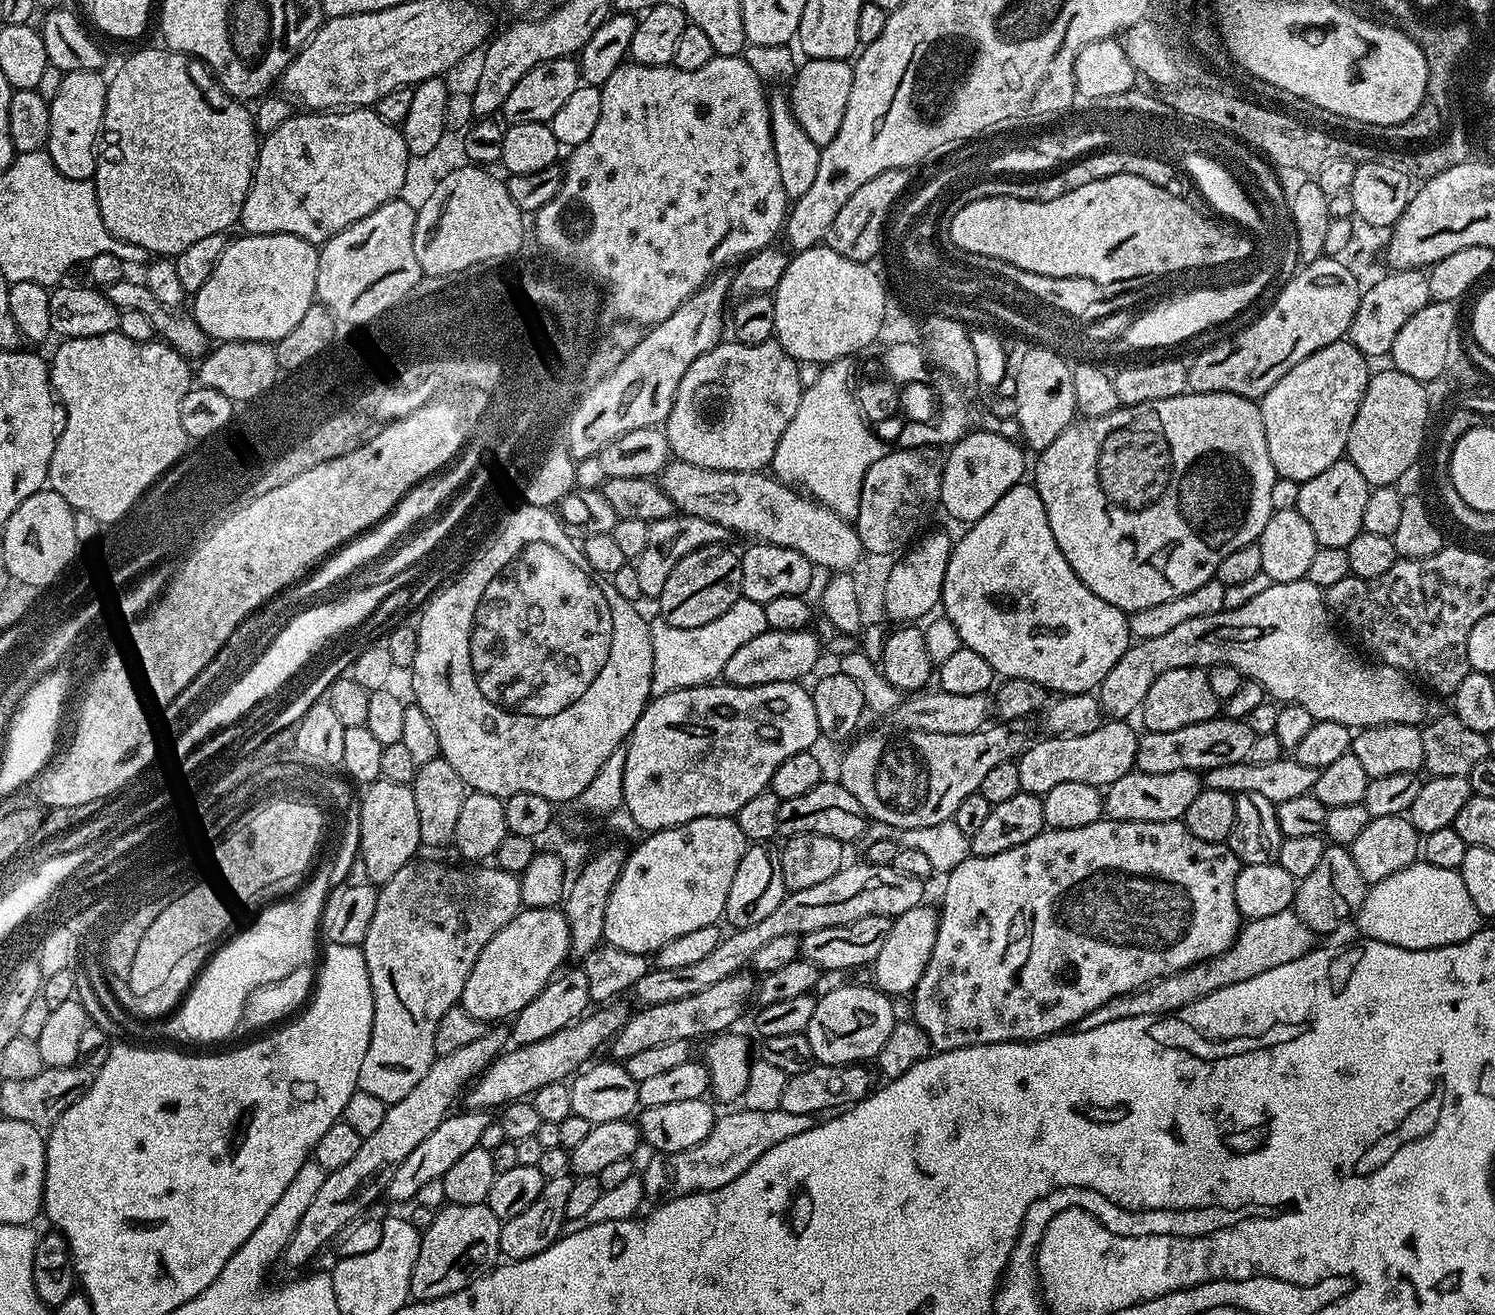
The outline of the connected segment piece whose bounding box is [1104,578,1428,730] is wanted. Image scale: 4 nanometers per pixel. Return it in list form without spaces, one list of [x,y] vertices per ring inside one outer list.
[[[1305,578],[1285,584],[1269,583],[1261,587],[1254,598],[1237,609],[1215,612],[1202,618],[1190,618],[1187,622],[1174,626],[1174,630],[1158,634],[1158,638],[1136,640],[1126,650],[1126,654],[1118,658],[1118,662],[1104,680],[1112,678],[1112,688],[1118,688],[1116,692],[1136,692],[1136,701],[1143,704],[1146,690],[1154,686],[1154,678],[1158,678],[1158,674],[1166,674],[1166,670],[1207,670],[1215,664],[1229,664],[1237,668],[1241,676],[1263,687],[1273,701],[1283,702],[1285,705],[1297,704],[1310,710],[1313,721],[1342,722],[1353,730],[1377,728],[1383,724],[1423,725],[1426,720],[1424,715],[1428,712],[1427,706],[1424,705],[1425,693],[1401,669],[1379,662],[1369,662],[1367,659],[1359,660],[1340,641],[1339,634],[1332,629],[1332,623],[1334,624],[1334,620],[1324,602],[1324,592],[1314,586],[1314,582]]]

